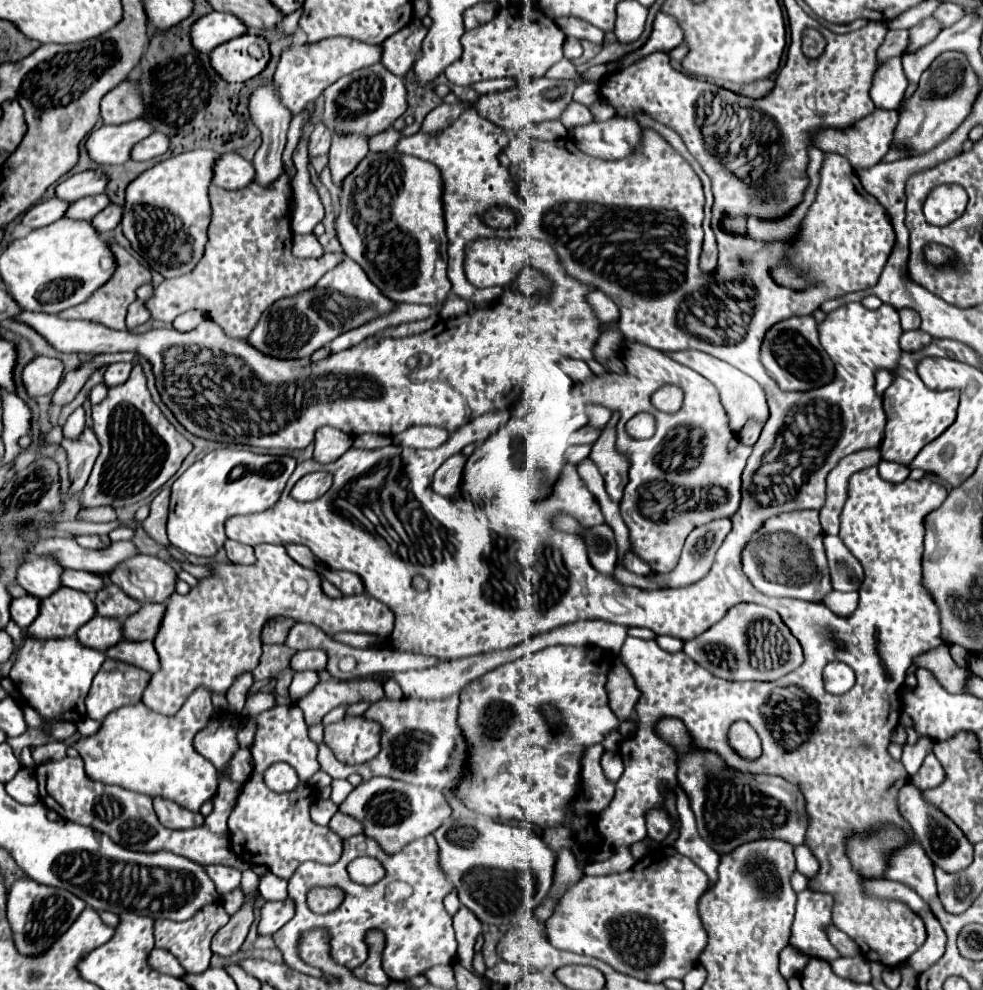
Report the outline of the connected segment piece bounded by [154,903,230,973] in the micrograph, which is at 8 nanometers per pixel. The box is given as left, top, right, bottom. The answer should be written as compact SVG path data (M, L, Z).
M214 903L214 905L206 905L206 909L202 909L202 913L196 913L190 921L182 921L182 923L156 921L154 923L156 947L170 951L188 973L202 973L210 967L210 957L212 957L210 941L212 941L214 933L228 923L228 919L230 919L230 915L224 911L222 903Z

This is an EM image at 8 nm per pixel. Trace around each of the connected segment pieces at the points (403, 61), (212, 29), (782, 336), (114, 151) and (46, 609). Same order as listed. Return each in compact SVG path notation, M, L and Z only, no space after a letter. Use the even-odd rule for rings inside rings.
M412 21L398 33L394 33L390 39L382 43L382 65L390 69L394 75L404 77L410 69L416 57L420 55L420 45L426 37L428 29L422 25L422 21Z
M218 11L196 21L192 29L194 45L198 45L202 53L212 53L218 45L236 39L244 33L246 33L246 25L238 17L230 13L218 13Z
M790 317L774 325L762 343L762 365L774 377L782 391L810 391L834 379L834 365L818 341L818 323L814 317Z
M136 119L122 125L102 125L92 131L86 141L88 155L98 165L120 165L130 159L130 151L136 143L154 133L154 127L146 119Z
M60 587L42 599L40 615L28 627L28 633L34 633L34 637L72 637L94 615L96 605L88 593Z

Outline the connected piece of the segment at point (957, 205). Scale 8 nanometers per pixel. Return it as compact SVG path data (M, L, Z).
M938 185L924 201L924 215L930 225L946 225L958 219L966 209L966 191L958 185Z

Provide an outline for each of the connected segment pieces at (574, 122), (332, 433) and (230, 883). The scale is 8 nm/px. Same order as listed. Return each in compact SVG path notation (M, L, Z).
M572 101L572 103L566 107L566 111L562 113L560 121L562 121L562 125L570 131L570 129L574 129L574 127L578 127L578 125L586 125L586 123L594 121L594 117L592 117L592 113L590 113L588 107Z
M322 427L316 433L316 441L314 441L314 461L318 463L332 463L336 459L340 459L350 447L352 447L352 439L338 433L338 429L330 429L330 427Z
M208 865L206 873L212 877L212 881L216 883L216 889L220 895L232 891L234 887L240 885L240 871L234 867L226 867L226 865Z

